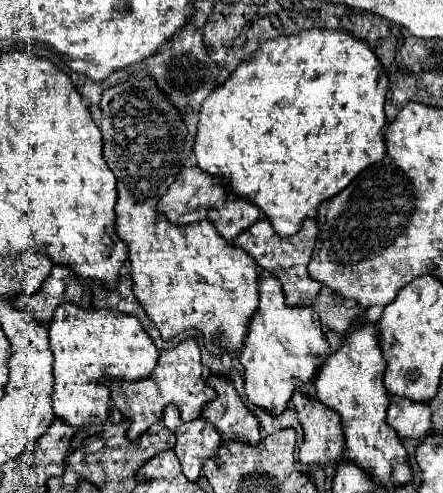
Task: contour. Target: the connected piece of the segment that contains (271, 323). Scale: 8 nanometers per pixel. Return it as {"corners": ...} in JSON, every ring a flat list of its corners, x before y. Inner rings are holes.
{"corners":[[260,274,260,306,254,314,240,362,244,366,244,384,250,404,266,410,272,416,280,416,296,390,304,392,304,386,312,384,326,358,330,356,330,344,322,334,318,314,310,306,284,306,284,294,280,282,266,274]]}

